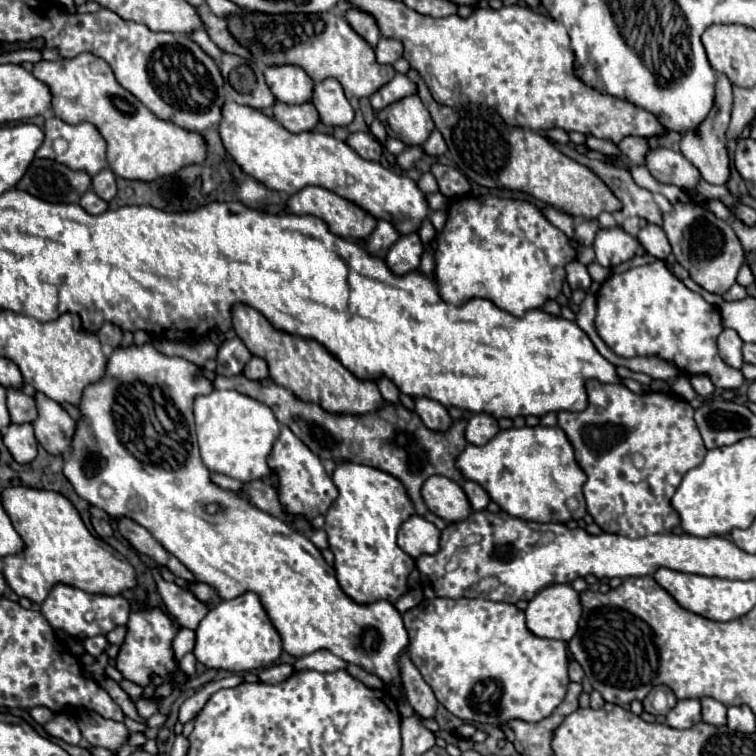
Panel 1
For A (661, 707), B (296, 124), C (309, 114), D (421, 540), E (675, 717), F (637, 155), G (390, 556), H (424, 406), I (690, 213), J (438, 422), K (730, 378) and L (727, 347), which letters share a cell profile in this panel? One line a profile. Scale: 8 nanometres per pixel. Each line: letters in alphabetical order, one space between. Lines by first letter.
A
B C
D
E
F
G
H J
I
K
L

